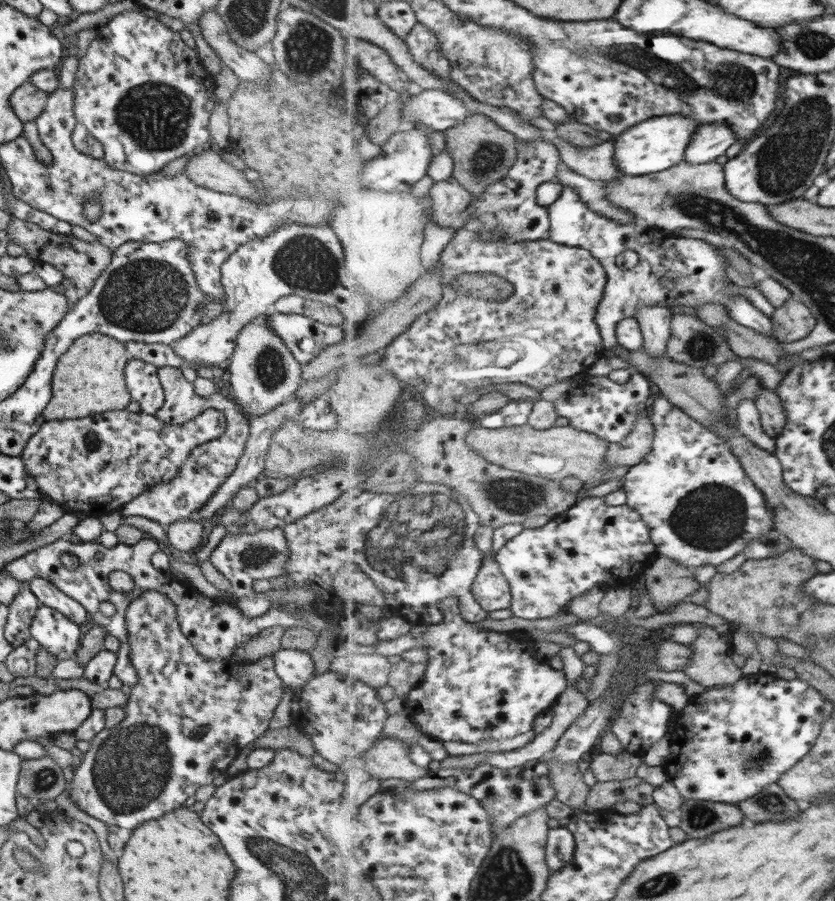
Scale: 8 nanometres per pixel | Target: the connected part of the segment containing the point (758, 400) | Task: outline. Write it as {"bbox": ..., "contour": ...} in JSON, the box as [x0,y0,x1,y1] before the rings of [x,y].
{"bbox":[754,386,786,438],"contour":[[[764,386],[758,392],[758,397],[754,398],[755,406],[759,409],[760,418],[765,432],[777,438],[786,425],[786,410],[782,400],[775,390],[768,389]]]}

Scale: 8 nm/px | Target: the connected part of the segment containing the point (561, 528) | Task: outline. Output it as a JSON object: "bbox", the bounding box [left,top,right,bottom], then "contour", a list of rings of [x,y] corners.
{"bbox":[494,496,658,620],"contour":[[[605,496],[588,498],[577,502],[563,514],[549,521],[545,526],[523,530],[509,539],[495,554],[494,559],[509,581],[512,592],[514,616],[539,620],[551,618],[565,611],[567,604],[593,588],[613,589],[617,586],[632,586],[643,572],[651,566],[658,554],[658,546],[652,541],[652,531],[637,510],[627,505],[609,506]]]}

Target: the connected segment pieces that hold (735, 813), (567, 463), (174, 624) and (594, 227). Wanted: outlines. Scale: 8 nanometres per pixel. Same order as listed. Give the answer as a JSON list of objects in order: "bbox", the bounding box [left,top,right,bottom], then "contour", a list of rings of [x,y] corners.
[{"bbox":[677,799,743,838],"contour":[[[684,799],[683,804],[677,810],[681,817],[679,828],[688,838],[705,838],[743,822],[741,807],[733,803]]]},{"bbox":[466,424,630,493],"contour":[[[478,424],[466,438],[468,445],[494,465],[550,478],[559,482],[564,492],[577,493],[585,482],[609,482],[613,478],[622,482],[630,471],[630,466],[609,467],[605,462],[608,441],[589,431],[577,430],[573,426],[559,426],[547,430],[537,430],[531,425],[491,429]]]},{"bbox":[67,590,284,830],"contour":[[[144,590],[139,596],[132,598],[125,609],[124,621],[126,640],[128,640],[129,646],[129,660],[134,666],[137,683],[131,688],[123,686],[120,688],[121,692],[128,695],[127,702],[123,707],[125,718],[115,727],[104,728],[89,741],[89,750],[83,754],[81,763],[72,770],[72,778],[71,782],[67,784],[67,790],[73,804],[85,814],[101,821],[105,826],[133,830],[135,826],[139,826],[145,820],[155,820],[155,818],[159,818],[163,814],[179,809],[189,796],[194,795],[197,788],[210,784],[213,778],[224,774],[229,763],[237,757],[238,753],[266,731],[273,716],[273,711],[281,700],[284,685],[275,674],[271,656],[261,657],[253,662],[238,662],[234,658],[207,660],[200,654],[197,654],[192,644],[180,631],[175,605],[172,604],[167,595],[158,593],[156,590]]]},{"bbox":[549,185,774,358],"contour":[[[561,185],[561,194],[549,205],[550,240],[559,245],[591,251],[604,264],[605,271],[609,274],[608,289],[596,312],[596,322],[604,337],[607,358],[617,357],[612,350],[621,347],[616,333],[617,325],[624,318],[636,318],[636,314],[645,307],[698,308],[699,305],[721,303],[739,324],[763,335],[774,335],[772,317],[767,317],[746,299],[725,293],[724,287],[731,283],[725,272],[725,257],[711,244],[695,238],[677,237],[642,222],[617,223],[617,220],[593,211],[581,199],[580,191],[576,188]]]}]

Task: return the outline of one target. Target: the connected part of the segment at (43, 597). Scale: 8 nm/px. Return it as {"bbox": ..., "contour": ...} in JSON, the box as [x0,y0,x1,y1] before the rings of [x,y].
{"bbox":[27,578,88,625],"contour":[[[34,578],[27,582],[28,589],[43,606],[48,606],[57,612],[64,614],[76,625],[88,620],[86,610],[75,602],[70,596],[65,596],[54,584],[42,578]]]}

